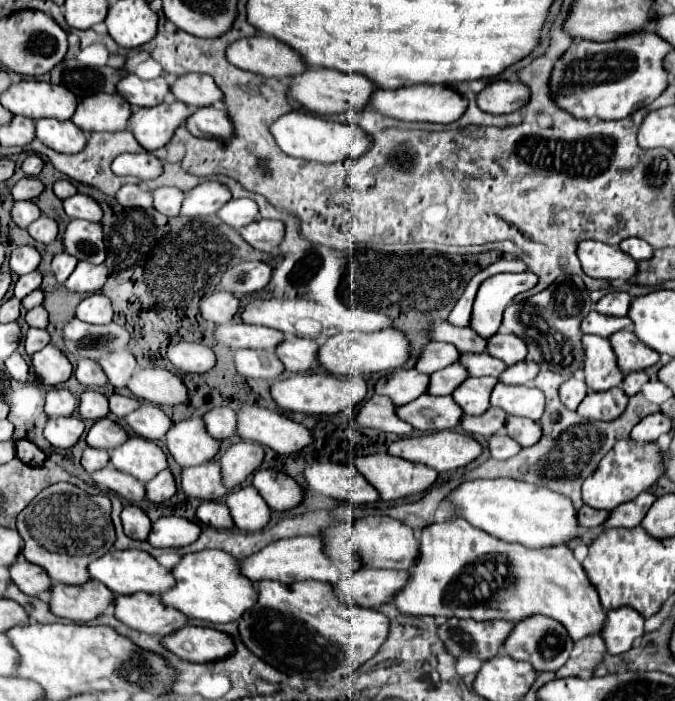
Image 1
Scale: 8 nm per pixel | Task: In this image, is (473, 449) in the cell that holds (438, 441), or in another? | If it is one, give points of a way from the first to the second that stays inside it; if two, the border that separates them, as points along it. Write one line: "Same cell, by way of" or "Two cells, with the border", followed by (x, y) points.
Same cell, by way of (456, 456)

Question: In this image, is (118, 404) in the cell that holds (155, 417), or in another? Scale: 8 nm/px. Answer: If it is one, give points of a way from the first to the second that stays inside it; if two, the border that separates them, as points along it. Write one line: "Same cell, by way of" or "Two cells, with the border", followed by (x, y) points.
Two cells, with the border (124, 418), (125, 416), (131, 414), (131, 412), (136, 412), (141, 407), (142, 401)

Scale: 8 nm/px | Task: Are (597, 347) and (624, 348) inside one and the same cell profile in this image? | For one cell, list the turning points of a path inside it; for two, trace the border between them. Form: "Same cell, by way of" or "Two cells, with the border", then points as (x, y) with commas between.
Two cells, with the border (609, 339), (609, 342), (611, 343), (611, 346), (613, 347), (615, 354), (617, 355), (619, 368), (624, 372), (624, 375)

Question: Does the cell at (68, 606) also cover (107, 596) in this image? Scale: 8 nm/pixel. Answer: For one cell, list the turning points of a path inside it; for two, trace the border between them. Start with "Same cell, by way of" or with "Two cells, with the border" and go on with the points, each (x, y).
Same cell, by way of (86, 609)

